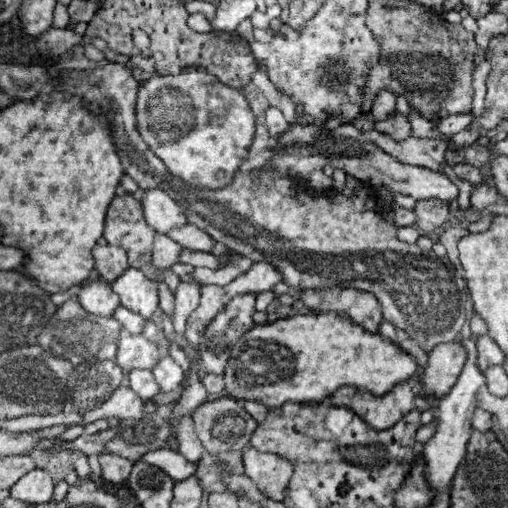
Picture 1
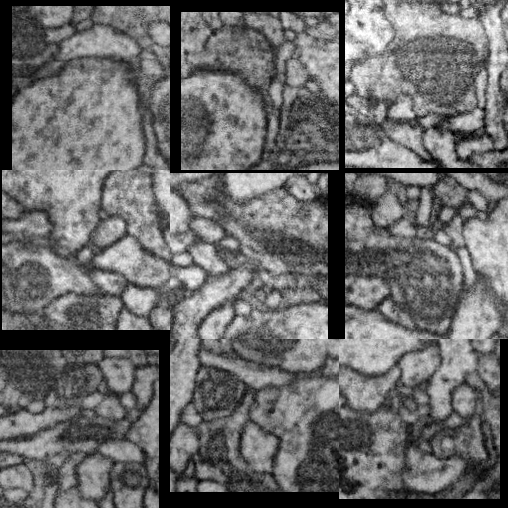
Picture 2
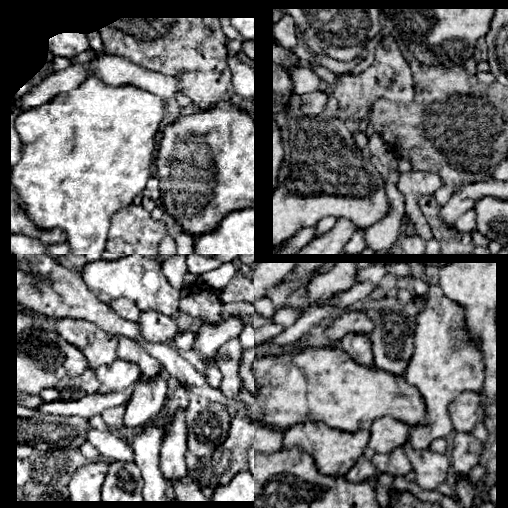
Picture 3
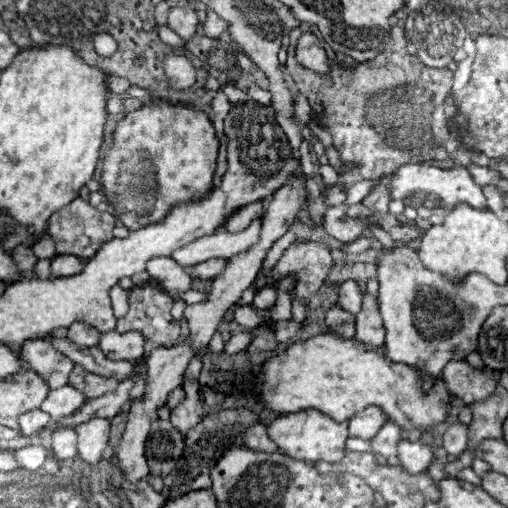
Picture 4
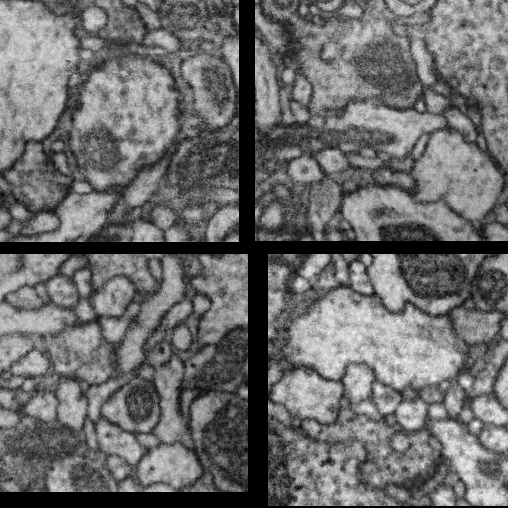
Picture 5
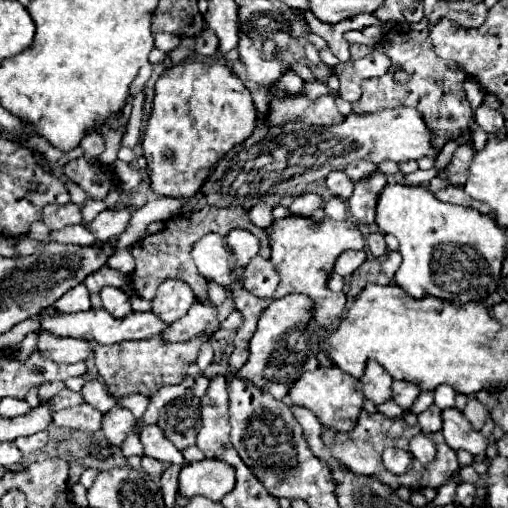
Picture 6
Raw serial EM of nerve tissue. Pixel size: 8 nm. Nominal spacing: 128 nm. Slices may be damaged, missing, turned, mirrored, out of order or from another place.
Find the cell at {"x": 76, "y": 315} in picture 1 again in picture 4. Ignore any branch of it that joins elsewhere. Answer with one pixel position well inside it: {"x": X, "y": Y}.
{"x": 54, "y": 367}

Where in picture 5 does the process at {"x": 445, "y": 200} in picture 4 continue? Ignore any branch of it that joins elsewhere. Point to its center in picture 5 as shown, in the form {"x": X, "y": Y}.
{"x": 365, "y": 123}

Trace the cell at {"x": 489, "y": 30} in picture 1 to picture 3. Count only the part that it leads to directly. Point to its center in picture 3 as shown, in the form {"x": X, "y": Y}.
{"x": 444, "y": 194}

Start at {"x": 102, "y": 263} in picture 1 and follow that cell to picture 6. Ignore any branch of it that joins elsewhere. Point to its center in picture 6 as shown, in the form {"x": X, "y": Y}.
{"x": 112, "y": 224}

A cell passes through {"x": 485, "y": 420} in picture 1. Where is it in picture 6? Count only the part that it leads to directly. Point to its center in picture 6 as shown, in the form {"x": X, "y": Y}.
{"x": 431, "y": 421}

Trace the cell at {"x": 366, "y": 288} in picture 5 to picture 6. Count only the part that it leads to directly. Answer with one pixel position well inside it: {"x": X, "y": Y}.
{"x": 390, "y": 266}

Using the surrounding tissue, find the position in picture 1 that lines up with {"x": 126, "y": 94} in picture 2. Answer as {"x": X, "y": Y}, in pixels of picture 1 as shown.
{"x": 113, "y": 104}

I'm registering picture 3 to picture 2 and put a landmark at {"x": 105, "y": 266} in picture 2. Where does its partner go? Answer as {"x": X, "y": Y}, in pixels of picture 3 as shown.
{"x": 110, "y": 286}

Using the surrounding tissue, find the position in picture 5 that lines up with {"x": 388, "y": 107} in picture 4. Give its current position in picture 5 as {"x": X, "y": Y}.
{"x": 361, "y": 52}

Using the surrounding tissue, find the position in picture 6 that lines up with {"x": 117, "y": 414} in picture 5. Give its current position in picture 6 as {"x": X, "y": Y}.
{"x": 162, "y": 422}

